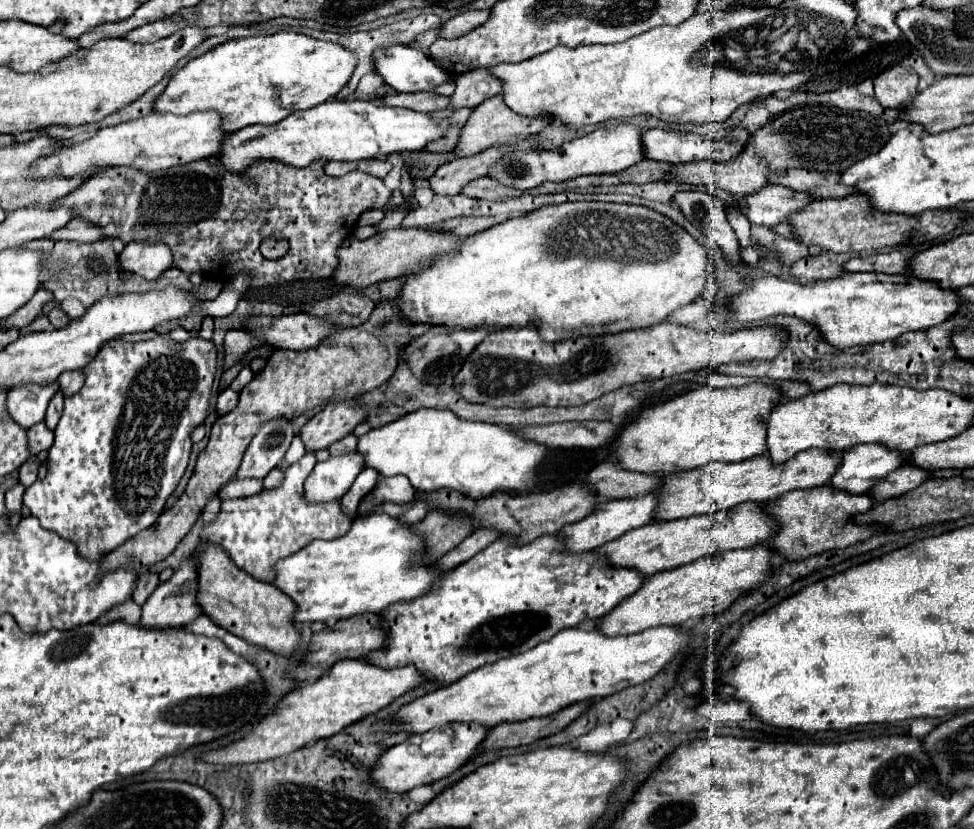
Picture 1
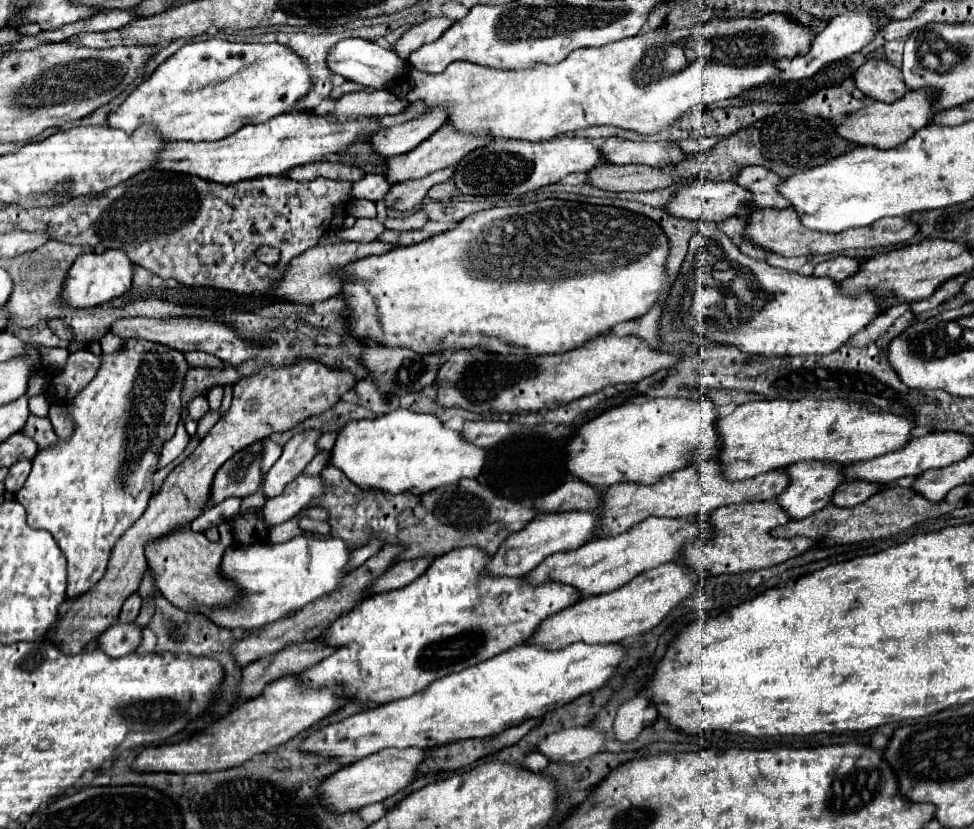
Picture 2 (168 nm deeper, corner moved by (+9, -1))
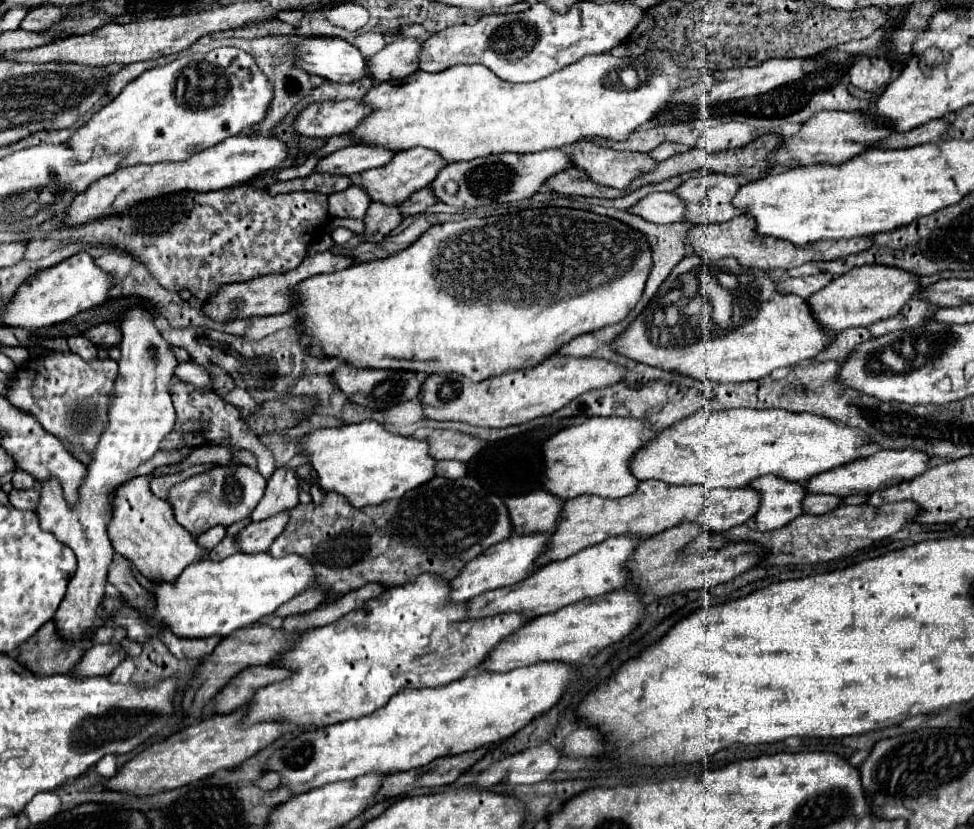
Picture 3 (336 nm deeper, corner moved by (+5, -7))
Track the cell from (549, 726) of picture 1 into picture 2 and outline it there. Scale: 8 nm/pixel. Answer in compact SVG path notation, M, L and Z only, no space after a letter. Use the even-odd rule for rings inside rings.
M530 719L524 721L522 725L510 727L494 737L484 737L484 739L474 739L474 741L458 741L454 745L442 745L436 749L430 749L426 753L424 761L420 763L418 771L420 773L434 773L434 771L456 771L462 767L472 765L480 757L486 757L490 753L496 753L508 745L518 743L540 719Z

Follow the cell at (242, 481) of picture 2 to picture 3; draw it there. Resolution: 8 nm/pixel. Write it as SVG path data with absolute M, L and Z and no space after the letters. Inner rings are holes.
M216 465L210 471L204 471L196 477L190 477L170 489L170 505L174 509L174 517L182 527L186 527L194 537L214 525L232 525L244 517L248 517L258 501L262 499L266 489L266 479L248 465Z

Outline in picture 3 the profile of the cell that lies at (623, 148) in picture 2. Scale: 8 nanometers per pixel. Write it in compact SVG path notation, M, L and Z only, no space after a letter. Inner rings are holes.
M594 141L576 143L574 151L570 151L570 157L574 161L574 167L584 169L592 181L616 189L628 187L638 175L644 175L646 171L654 171L654 167L658 167L658 161L648 153L616 151Z

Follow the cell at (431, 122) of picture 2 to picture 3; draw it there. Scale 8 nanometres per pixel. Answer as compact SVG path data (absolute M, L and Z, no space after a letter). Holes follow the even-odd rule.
M370 143L344 147L344 149L334 151L328 157L324 157L318 163L316 171L332 173L332 175L354 175L354 173L362 173L362 171L390 163L390 159L396 153L398 151L394 151L394 149L386 149L380 145L370 145Z

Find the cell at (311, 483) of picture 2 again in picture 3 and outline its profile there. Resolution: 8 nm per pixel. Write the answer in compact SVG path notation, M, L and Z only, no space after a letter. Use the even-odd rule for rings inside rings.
M284 509L284 511L276 513L274 517L268 517L262 521L252 521L236 537L242 553L268 551L272 541L284 531L288 519L290 519L290 509Z

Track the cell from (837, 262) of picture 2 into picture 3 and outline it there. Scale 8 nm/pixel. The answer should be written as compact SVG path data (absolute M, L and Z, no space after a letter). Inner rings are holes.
M816 273L810 277L796 277L796 279L788 279L784 283L778 283L778 291L794 293L794 295L800 295L802 299L808 299L810 295L814 295L816 291L826 287L830 281L832 281L830 273Z

